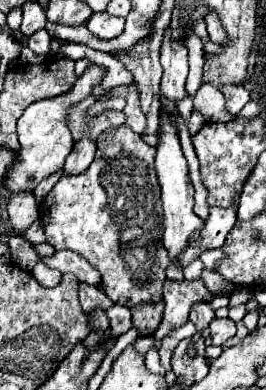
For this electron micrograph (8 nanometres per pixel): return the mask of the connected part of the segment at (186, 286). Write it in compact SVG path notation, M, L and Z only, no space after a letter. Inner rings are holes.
M167 279L165 287L163 287L163 303L165 303L163 321L159 323L153 337L157 341L161 341L169 331L187 323L187 315L189 315L193 303L209 303L216 295L205 287L202 279L193 281Z

